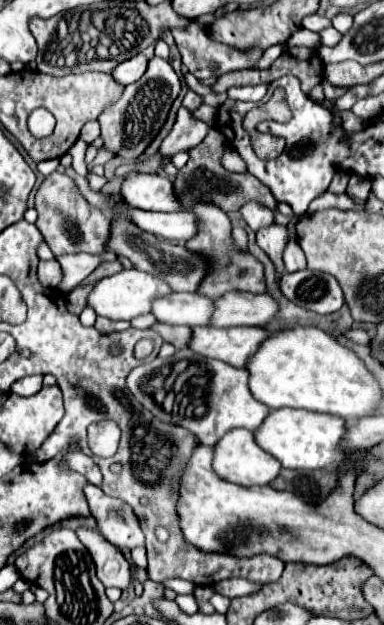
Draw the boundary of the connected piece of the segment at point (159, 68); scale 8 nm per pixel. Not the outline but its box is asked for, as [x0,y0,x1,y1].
[97,57,181,161]

